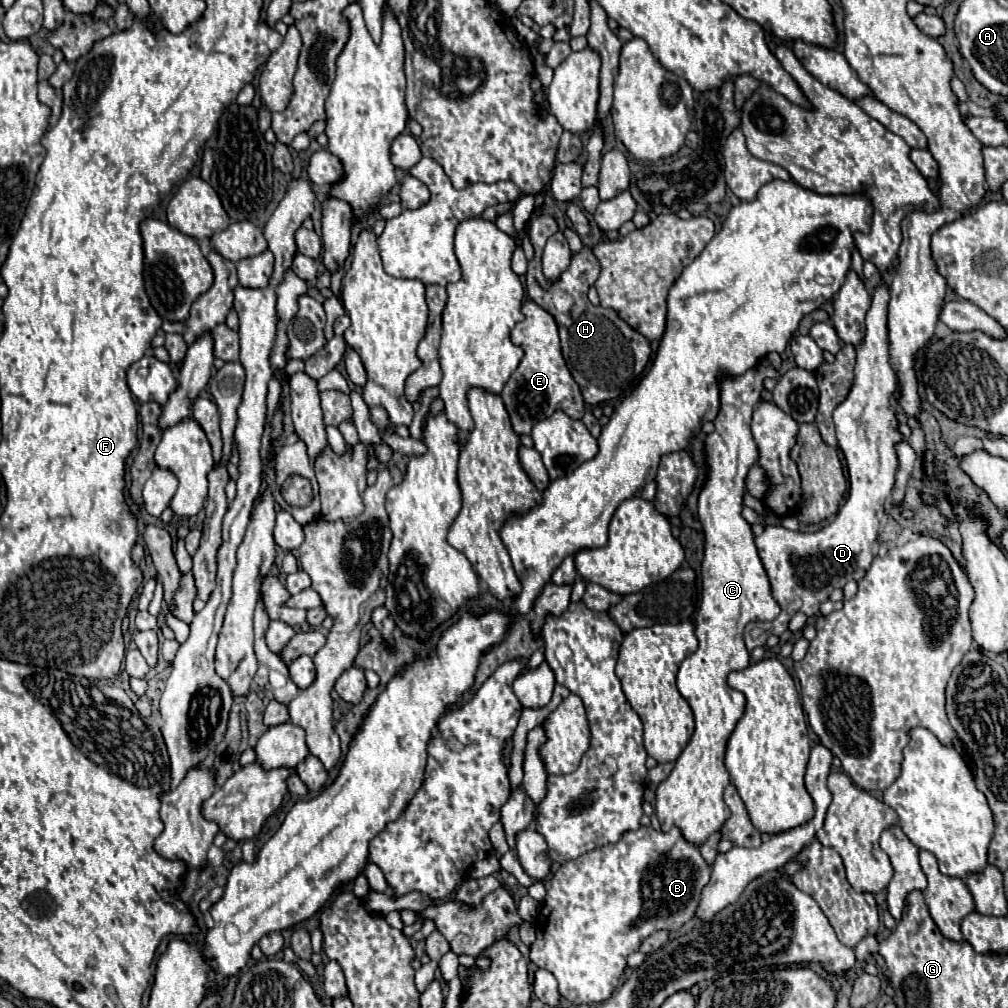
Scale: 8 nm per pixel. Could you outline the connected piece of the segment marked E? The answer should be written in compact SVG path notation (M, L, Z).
M533 300L523 302L521 312L525 314L525 320L521 324L515 324L515 328L511 330L511 342L523 348L525 356L501 392L513 430L517 434L531 434L531 426L535 422L539 422L541 418L549 418L549 414L559 408L571 418L583 418L585 402L577 382L573 382L573 376L565 366L555 318Z

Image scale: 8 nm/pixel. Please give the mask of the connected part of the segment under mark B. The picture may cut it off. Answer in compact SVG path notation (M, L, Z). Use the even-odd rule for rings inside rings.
M641 826L635 832L629 830L617 844L601 846L565 862L545 880L547 898L541 908L543 930L537 932L537 942L531 946L531 962L557 978L561 996L571 1004L599 1004L615 990L627 966L627 956L637 952L645 938L657 930L675 934L695 916L701 892L711 880L711 872L713 866L705 862L699 846L685 840L679 828L671 828L669 832L657 832L651 826Z

